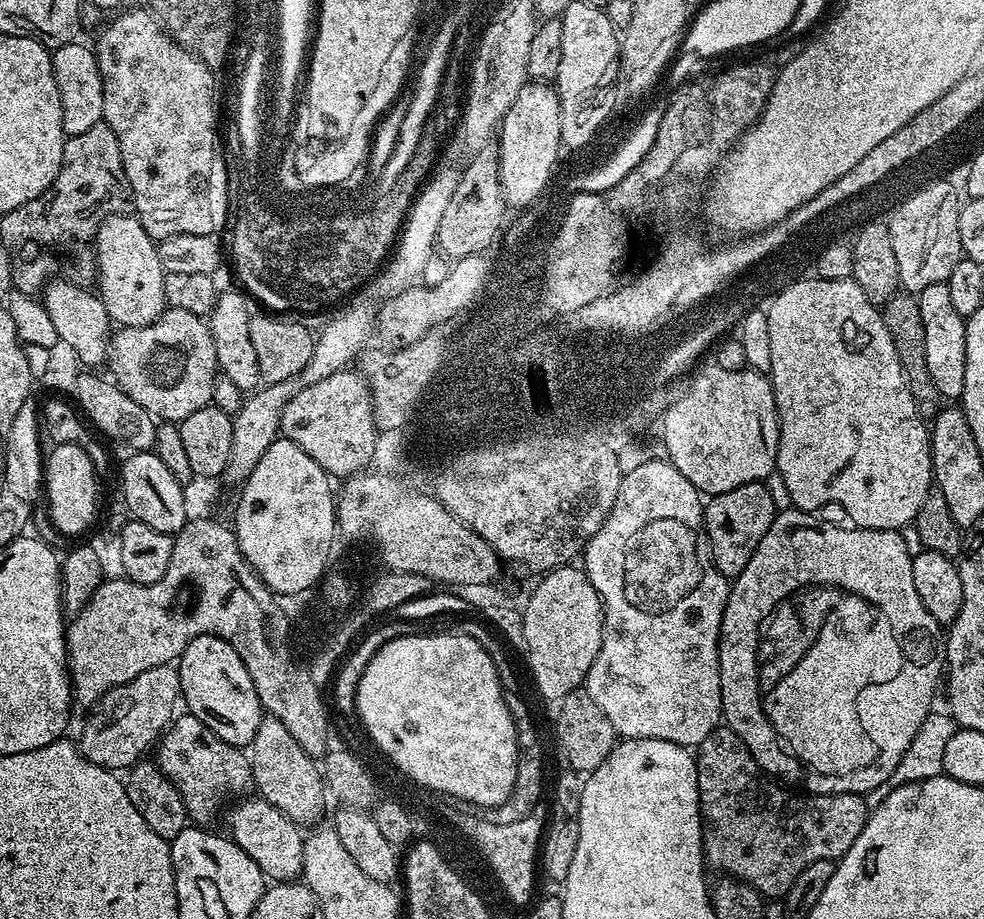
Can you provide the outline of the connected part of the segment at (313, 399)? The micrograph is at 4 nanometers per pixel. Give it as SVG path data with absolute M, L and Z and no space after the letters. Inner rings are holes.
M343 370L330 374L328 378L323 378L320 382L315 382L314 385L306 386L295 398L293 398L282 410L280 431L283 439L293 440L298 446L302 446L302 450L306 450L306 454L310 454L310 458L314 458L314 462L318 462L318 466L322 466L324 471L328 473L329 477L336 477L338 473L343 473L345 477L355 476L357 472L363 472L373 463L375 434L378 431L376 426L376 412L374 411L374 393L368 389L368 381L360 375L359 371Z

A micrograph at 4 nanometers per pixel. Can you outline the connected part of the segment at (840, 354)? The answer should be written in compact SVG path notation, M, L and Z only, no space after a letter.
M851 278L808 279L793 279L771 297L772 305L766 308L770 322L770 379L776 413L780 415L776 472L791 503L801 512L815 513L823 504L840 503L855 527L904 530L915 521L922 502L934 488L929 425L916 413L881 309L862 294Z

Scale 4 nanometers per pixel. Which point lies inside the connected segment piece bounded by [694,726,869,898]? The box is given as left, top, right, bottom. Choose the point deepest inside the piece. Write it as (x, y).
(756, 831)

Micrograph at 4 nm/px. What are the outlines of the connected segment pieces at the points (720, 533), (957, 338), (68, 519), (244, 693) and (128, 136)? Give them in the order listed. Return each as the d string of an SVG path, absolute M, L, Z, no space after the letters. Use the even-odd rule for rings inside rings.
M764 482L738 486L711 497L705 503L704 532L708 536L714 566L718 566L723 576L734 578L742 574L742 570L746 570L746 562L750 562L750 554L754 554L754 550L758 550L758 542L762 542L762 534L770 530L778 505L768 486Z
M947 284L926 286L916 296L918 310L922 310L922 331L926 333L926 370L930 370L930 378L938 390L941 398L948 402L956 402L963 397L964 379L966 378L966 326L965 316L958 314L957 308L952 305L950 290Z
M58 444L47 453L43 461L42 492L48 495L48 516L52 524L64 536L76 536L84 532L96 520L96 499L100 496L100 488L96 485L98 473L94 462L90 462L90 454L82 450L82 446Z
M199 636L186 646L178 667L183 707L206 722L219 740L237 746L251 745L254 734L258 734L262 709L250 670L246 670L242 658L238 658L238 650L217 636Z
M135 6L129 8L129 12L121 11L119 14L116 14L121 14L121 16L114 17L113 20L101 30L100 37L97 38L96 44L94 43L94 51L96 53L96 61L100 67L100 73L102 74L102 90L104 91L102 94L102 110L104 111L103 123L108 124L110 126L110 130L114 130L114 138L118 138L118 146L122 150L122 166L124 167L124 173L128 179L127 187L129 189L132 188L132 200L134 203L136 203L136 209L134 209L135 215L138 217L140 225L146 230L146 234L150 234L153 240L157 242L170 238L174 234L210 234L211 236L216 236L217 233L219 233L219 228L221 227L223 229L228 223L229 161L227 159L224 160L224 148L222 145L220 145L220 122L218 120L218 112L216 110L216 107L218 107L218 101L212 96L211 76L208 76L208 73L206 73L205 69L200 66L200 62L198 62L197 59L192 60L192 57L184 55L184 52L180 52L180 50L176 48L175 44L169 44L169 39L164 31L163 24L160 23L159 19L157 19L153 13Z

